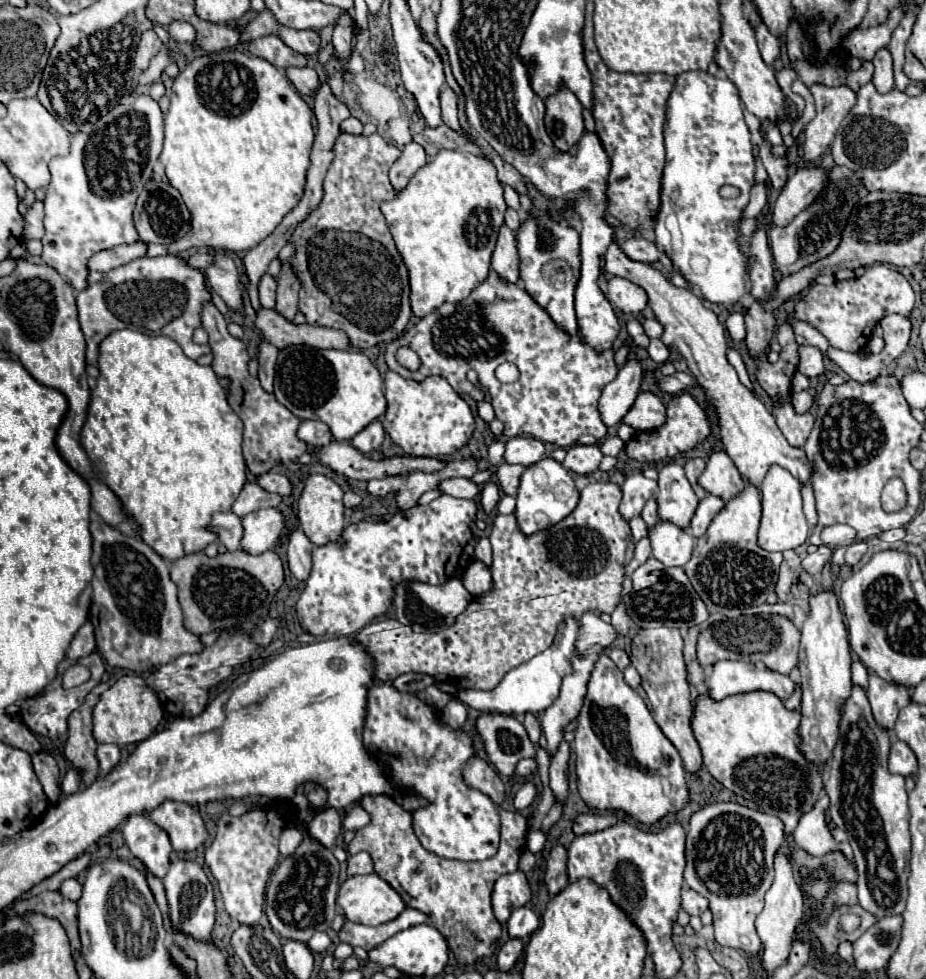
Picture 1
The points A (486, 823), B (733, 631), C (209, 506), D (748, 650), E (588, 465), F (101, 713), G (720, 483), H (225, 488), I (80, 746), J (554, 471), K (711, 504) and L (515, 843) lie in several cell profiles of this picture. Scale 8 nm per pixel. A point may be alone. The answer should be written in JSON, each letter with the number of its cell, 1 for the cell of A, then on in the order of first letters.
{"A":1,"B":2,"C":3,"D":2,"E":4,"F":5,"G":6,"H":3,"I":7,"J":8,"K":9,"L":10}

